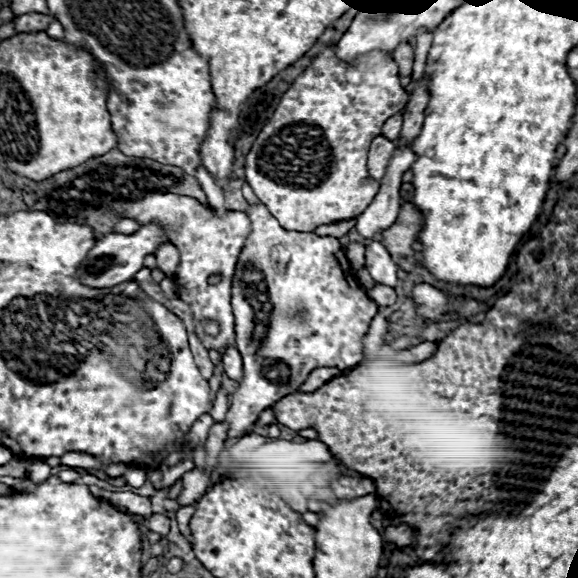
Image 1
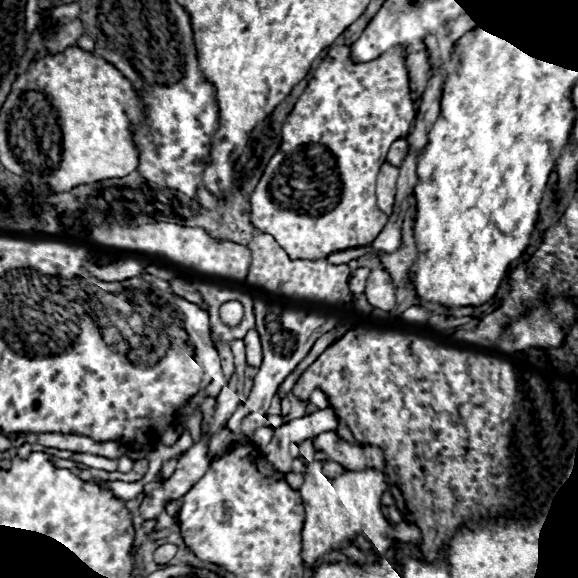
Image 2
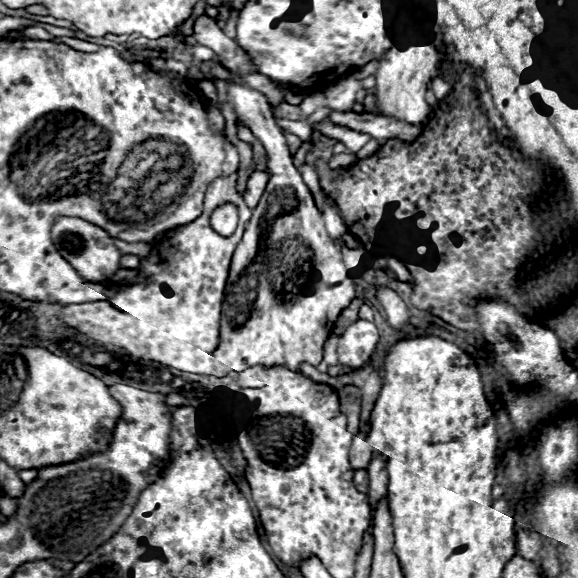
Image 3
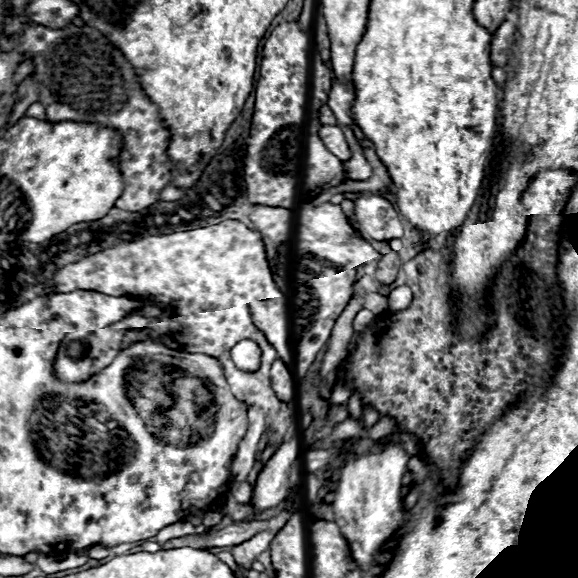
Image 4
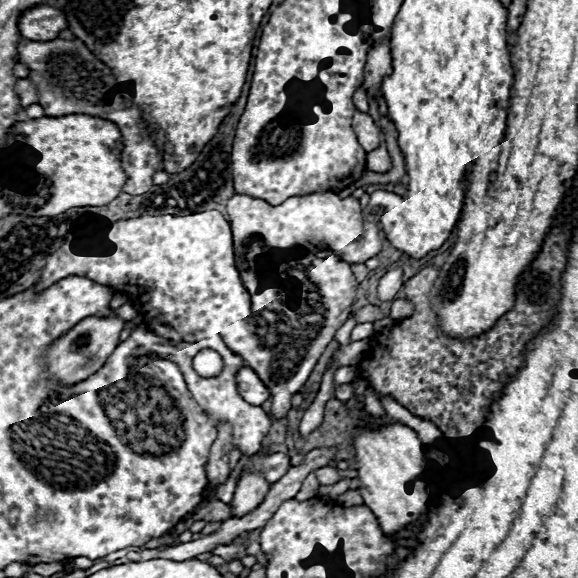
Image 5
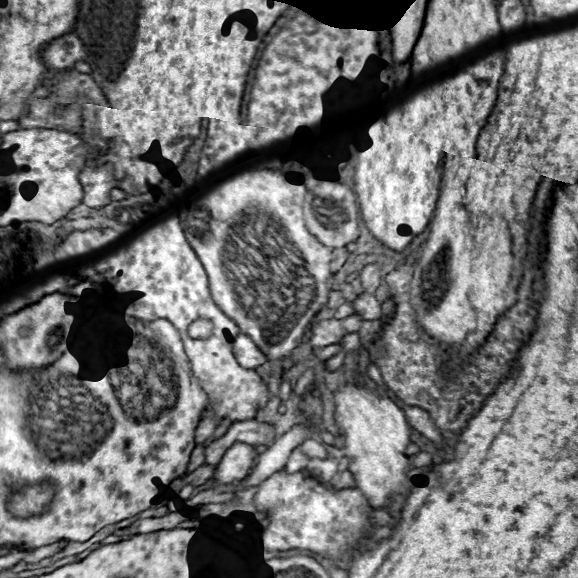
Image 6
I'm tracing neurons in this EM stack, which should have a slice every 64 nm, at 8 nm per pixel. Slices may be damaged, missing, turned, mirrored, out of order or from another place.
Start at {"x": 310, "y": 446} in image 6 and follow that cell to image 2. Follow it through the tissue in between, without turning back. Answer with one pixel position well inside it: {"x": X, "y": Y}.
{"x": 277, "y": 452}

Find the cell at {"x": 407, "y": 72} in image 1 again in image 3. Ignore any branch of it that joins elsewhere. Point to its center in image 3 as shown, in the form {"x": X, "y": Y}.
{"x": 362, "y": 568}

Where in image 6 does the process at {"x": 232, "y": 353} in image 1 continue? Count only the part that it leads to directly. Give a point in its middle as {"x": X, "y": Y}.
{"x": 248, "y": 356}

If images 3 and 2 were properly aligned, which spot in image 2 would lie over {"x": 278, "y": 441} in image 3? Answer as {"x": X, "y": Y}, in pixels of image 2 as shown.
{"x": 305, "y": 178}

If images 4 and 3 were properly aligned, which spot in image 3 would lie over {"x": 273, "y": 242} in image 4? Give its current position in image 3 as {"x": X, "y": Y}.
{"x": 224, "y": 337}

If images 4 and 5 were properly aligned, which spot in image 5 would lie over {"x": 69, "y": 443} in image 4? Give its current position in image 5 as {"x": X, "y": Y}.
{"x": 47, "y": 454}

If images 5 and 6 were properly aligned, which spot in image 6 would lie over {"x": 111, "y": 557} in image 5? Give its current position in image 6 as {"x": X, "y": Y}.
{"x": 99, "y": 536}

